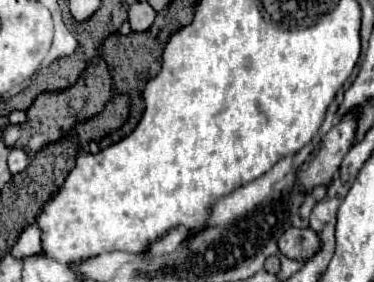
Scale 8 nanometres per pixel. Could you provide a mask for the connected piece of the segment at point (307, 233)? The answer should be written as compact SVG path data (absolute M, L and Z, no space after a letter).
M288 228L280 242L280 252L294 260L310 260L321 248L321 240L312 228Z

